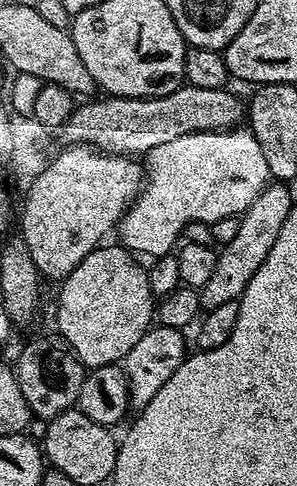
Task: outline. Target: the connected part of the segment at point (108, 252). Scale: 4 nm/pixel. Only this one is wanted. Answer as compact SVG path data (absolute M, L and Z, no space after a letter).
M105 243L95 249L70 275L59 282L60 294L56 297L55 332L64 338L74 351L74 355L84 365L85 370L97 369L103 365L123 362L125 355L142 339L144 332L154 321L154 298L150 291L147 268L129 250L119 244Z

